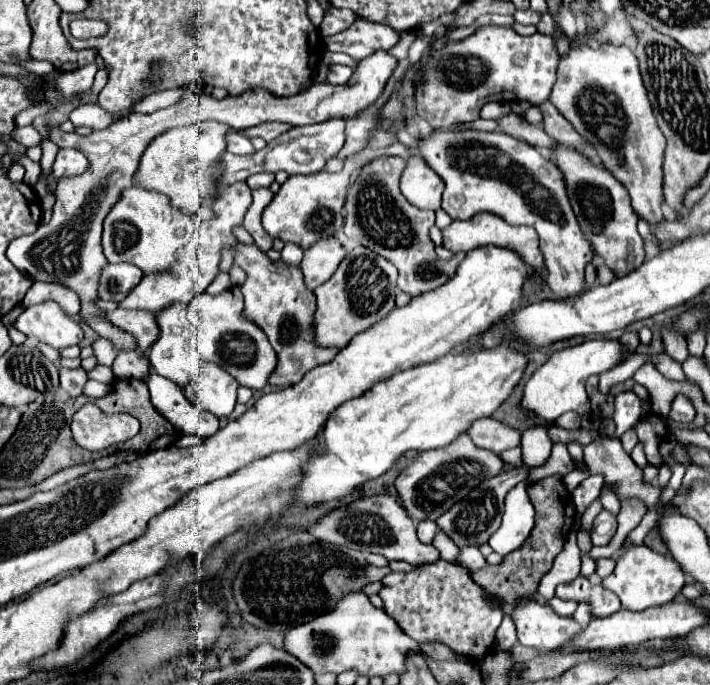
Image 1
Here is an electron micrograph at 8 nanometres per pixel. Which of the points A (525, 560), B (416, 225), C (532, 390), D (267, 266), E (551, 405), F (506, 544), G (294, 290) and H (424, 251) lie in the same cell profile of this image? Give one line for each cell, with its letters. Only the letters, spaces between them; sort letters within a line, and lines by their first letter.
A
B H
C E
D G
F

